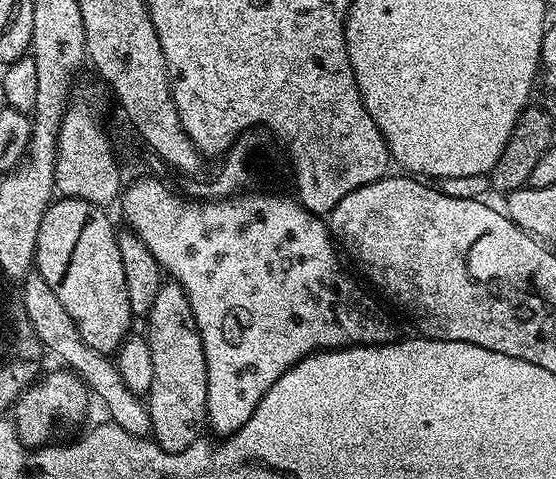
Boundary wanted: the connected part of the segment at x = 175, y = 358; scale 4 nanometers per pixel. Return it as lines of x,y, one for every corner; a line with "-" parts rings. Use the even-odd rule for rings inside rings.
173,279
163,280
160,292
156,295
156,303
152,303
152,311
145,318
144,324
145,339
152,347
152,387
148,394
150,433
154,442
165,453
184,451
184,447
192,447
192,443
196,443
196,439
203,436
208,425
208,367
204,359
204,343
200,339
200,331
192,315
192,303
188,303
184,287
180,287

